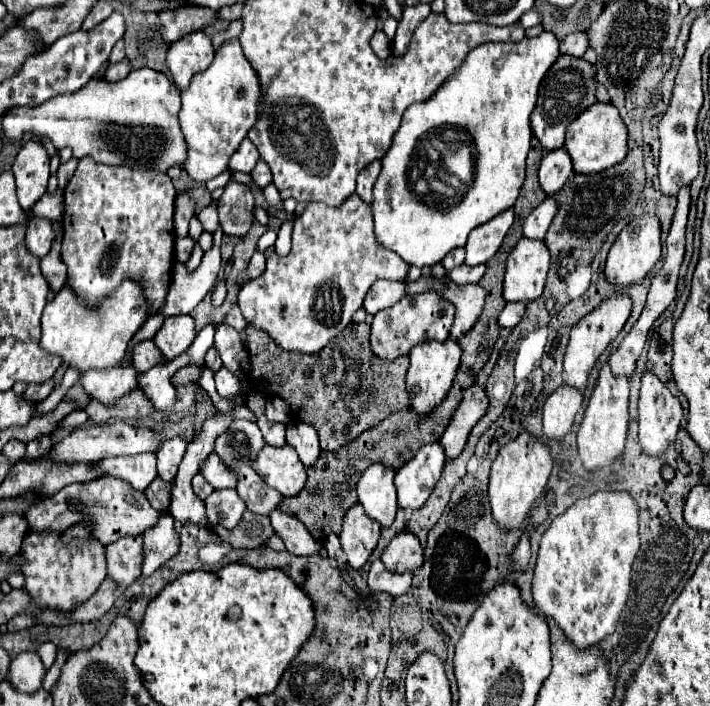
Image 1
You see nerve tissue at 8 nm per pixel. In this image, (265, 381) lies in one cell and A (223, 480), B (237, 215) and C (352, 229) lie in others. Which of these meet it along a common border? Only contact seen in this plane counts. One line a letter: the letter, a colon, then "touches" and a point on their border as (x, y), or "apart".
A: apart
B: apart
C: touches (292, 350)

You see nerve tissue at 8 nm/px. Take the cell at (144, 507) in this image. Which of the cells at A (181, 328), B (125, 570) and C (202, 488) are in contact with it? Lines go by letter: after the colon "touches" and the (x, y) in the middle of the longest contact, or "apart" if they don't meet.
A: apart
B: touches (123, 537)
C: apart

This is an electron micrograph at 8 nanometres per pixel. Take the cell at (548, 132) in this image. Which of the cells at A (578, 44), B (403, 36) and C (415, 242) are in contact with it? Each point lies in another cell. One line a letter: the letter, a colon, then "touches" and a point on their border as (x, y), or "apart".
A: touches (570, 56)
B: apart
C: touches (537, 95)

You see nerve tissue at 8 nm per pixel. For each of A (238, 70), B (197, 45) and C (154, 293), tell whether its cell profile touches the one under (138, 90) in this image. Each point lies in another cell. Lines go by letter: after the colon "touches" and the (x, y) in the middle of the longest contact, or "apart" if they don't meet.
A: touches (180, 127)
B: touches (173, 82)
C: touches (121, 165)

